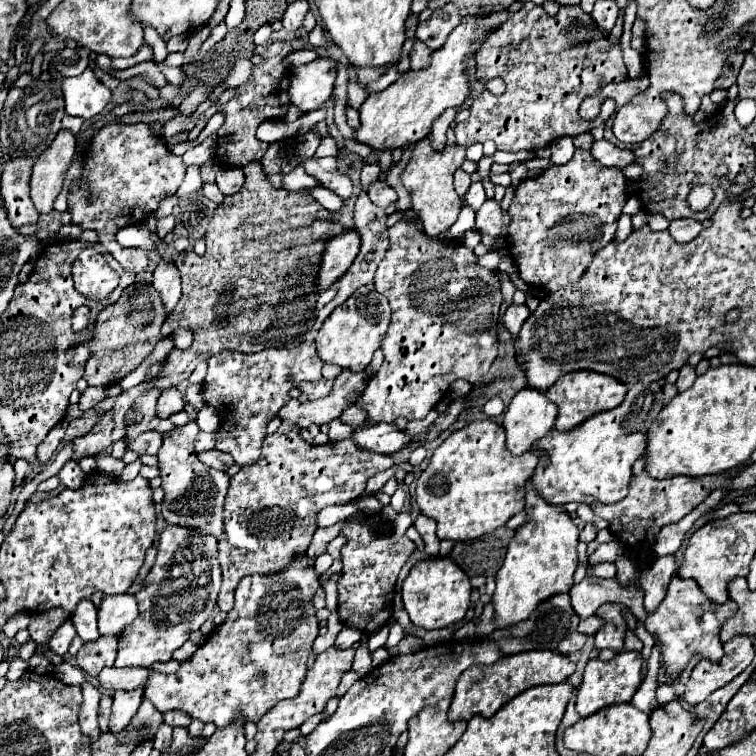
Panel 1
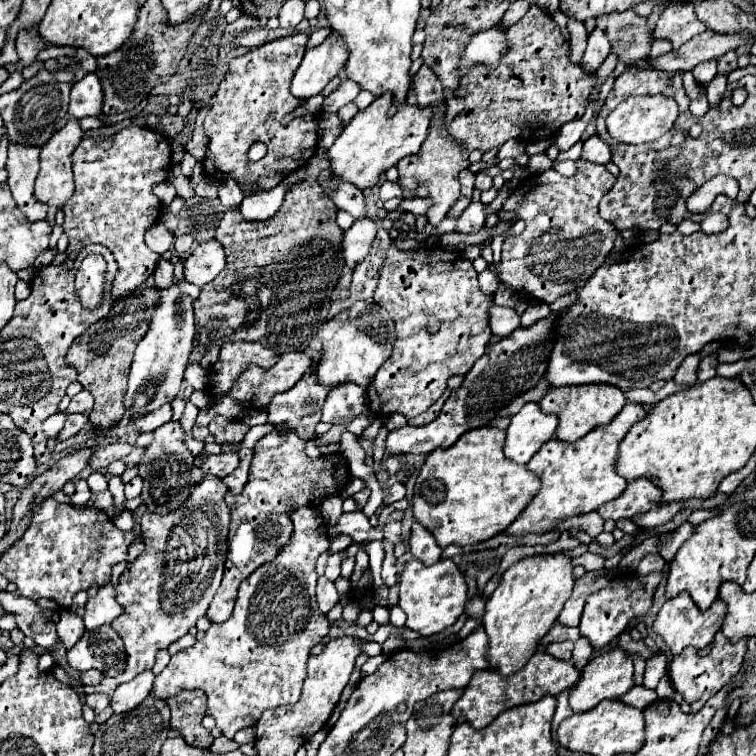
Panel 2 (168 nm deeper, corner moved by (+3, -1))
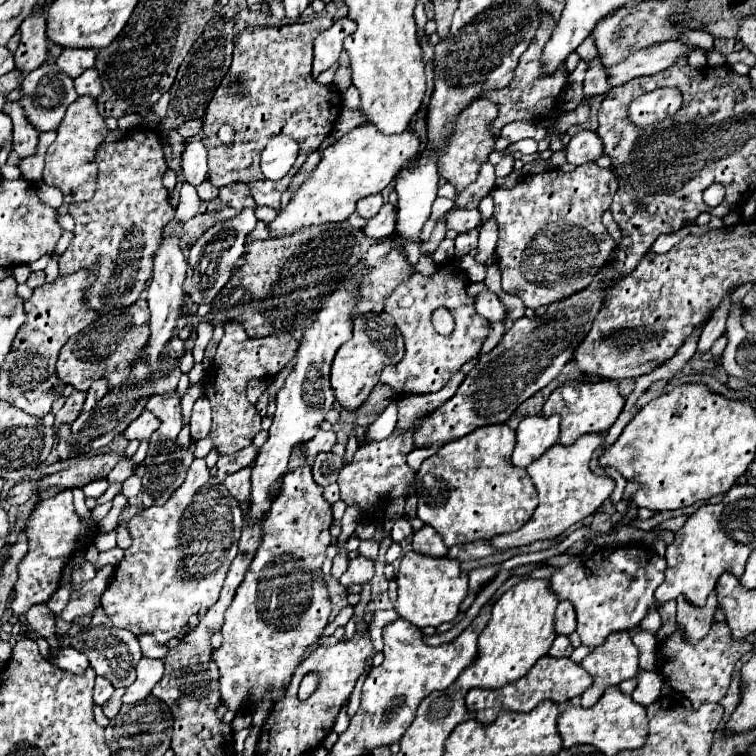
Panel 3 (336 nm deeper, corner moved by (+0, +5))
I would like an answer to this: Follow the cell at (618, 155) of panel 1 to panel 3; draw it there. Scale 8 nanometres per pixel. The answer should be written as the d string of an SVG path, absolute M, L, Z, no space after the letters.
M579 131L575 137L571 137L567 145L567 161L571 165L583 165L595 161L601 155L603 155L603 143L595 131Z

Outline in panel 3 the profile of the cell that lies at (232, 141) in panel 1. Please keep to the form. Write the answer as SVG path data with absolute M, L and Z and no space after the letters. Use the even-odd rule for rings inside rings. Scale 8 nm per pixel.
M317 17L309 23L255 27L237 37L233 63L203 117L203 143L209 151L209 181L215 187L243 181L249 185L257 205L279 209L287 183L265 179L259 169L261 151L271 137L291 135L301 149L295 165L301 165L307 153L315 151L331 133L341 111L339 91L329 85L319 85L311 77L311 45L317 35L331 25L333 19ZM221 125L229 125L235 131L233 141L227 145L217 139Z

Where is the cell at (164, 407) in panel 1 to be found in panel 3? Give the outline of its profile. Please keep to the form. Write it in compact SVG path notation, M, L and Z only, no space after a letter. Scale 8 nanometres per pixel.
M143 411L125 431L123 431L123 435L127 437L127 439L139 439L139 441L145 441L145 439L149 439L151 437L151 433L159 427L159 419L155 419L155 415L151 415L151 411Z

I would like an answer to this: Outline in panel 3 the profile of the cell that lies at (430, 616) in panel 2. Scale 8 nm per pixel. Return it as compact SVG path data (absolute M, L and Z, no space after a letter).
M409 551L401 559L397 585L399 585L399 601L395 605L395 611L419 629L427 625L439 627L441 623L455 621L459 615L459 605L469 593L467 571L461 569L457 559L427 557L417 551Z

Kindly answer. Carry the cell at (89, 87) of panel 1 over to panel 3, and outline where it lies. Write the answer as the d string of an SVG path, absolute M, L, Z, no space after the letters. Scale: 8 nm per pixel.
M87 69L83 71L77 79L75 79L75 91L79 95L91 95L91 97L99 97L101 95L101 81L95 69Z

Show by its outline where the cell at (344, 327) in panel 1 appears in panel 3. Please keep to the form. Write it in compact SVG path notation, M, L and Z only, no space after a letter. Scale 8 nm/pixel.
M365 313L361 317L355 317L353 337L339 347L331 367L331 389L335 393L335 399L349 411L359 409L369 391L379 383L379 373L383 367L399 363L403 353L403 337L389 313Z

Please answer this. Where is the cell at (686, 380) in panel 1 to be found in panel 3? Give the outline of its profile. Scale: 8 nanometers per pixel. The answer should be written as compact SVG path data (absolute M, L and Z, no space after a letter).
M727 297L721 303L721 309L713 313L713 319L709 319L705 329L701 331L701 337L699 337L699 343L697 343L697 353L707 353L711 349L711 345L725 333L725 321L727 321L727 315L729 315L729 305L731 305L731 299Z

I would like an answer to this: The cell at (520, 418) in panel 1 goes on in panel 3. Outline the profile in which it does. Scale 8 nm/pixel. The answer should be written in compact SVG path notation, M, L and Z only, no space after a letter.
M527 415L517 427L517 445L513 449L513 463L527 467L551 445L559 441L559 415Z

